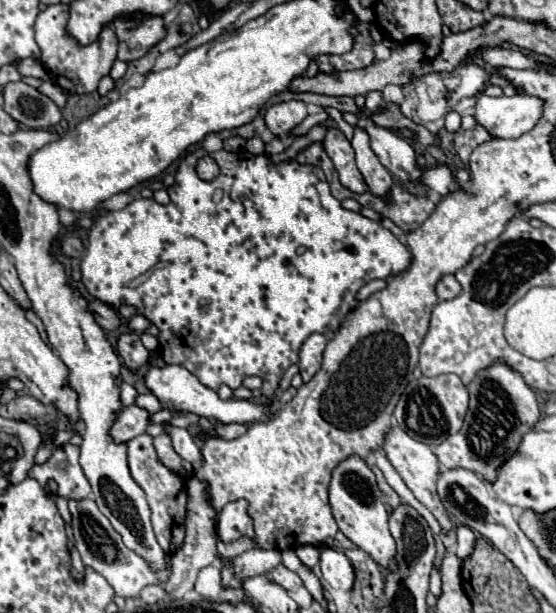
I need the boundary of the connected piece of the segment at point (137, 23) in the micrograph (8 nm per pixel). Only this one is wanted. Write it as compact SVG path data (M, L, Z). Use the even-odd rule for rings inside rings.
M134 16L132 20L114 22L118 36L118 60L132 62L142 58L154 44L158 44L166 30L160 16Z

